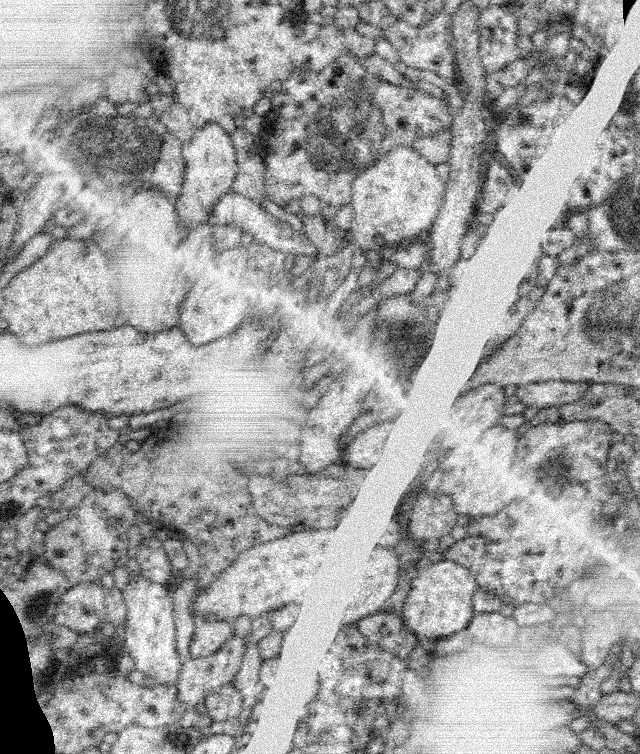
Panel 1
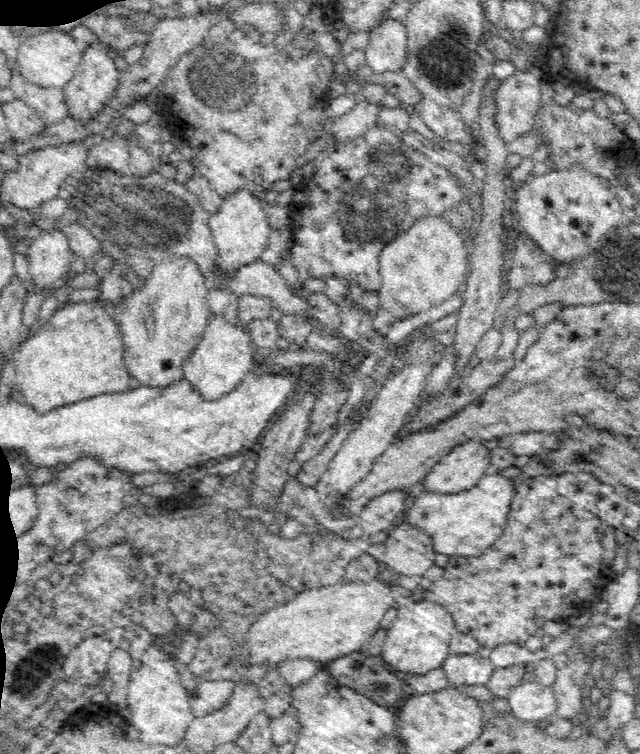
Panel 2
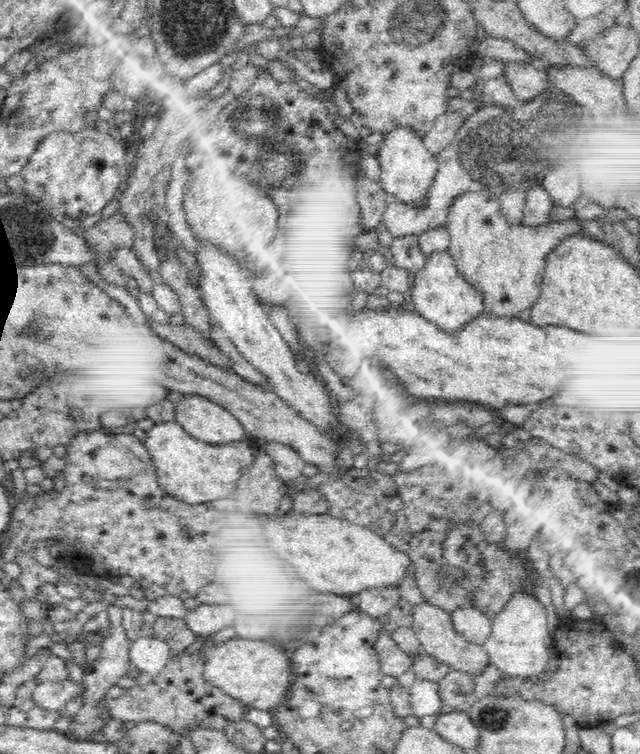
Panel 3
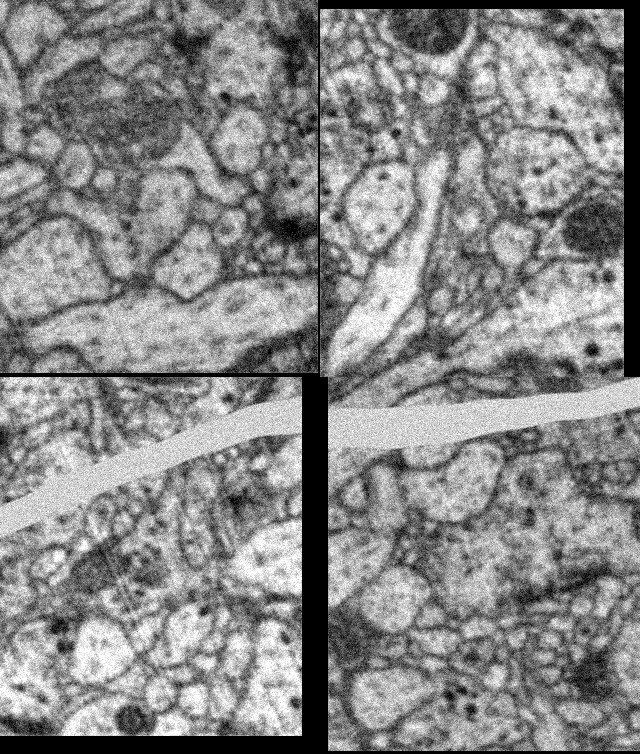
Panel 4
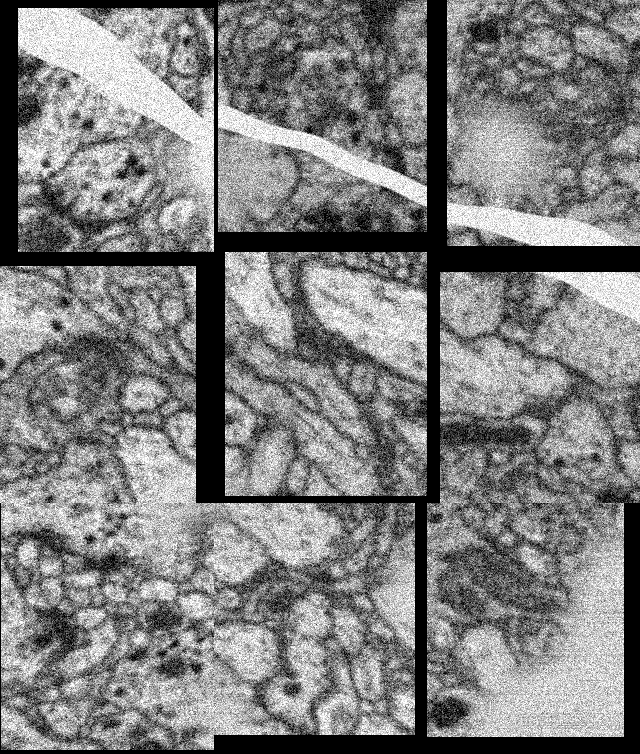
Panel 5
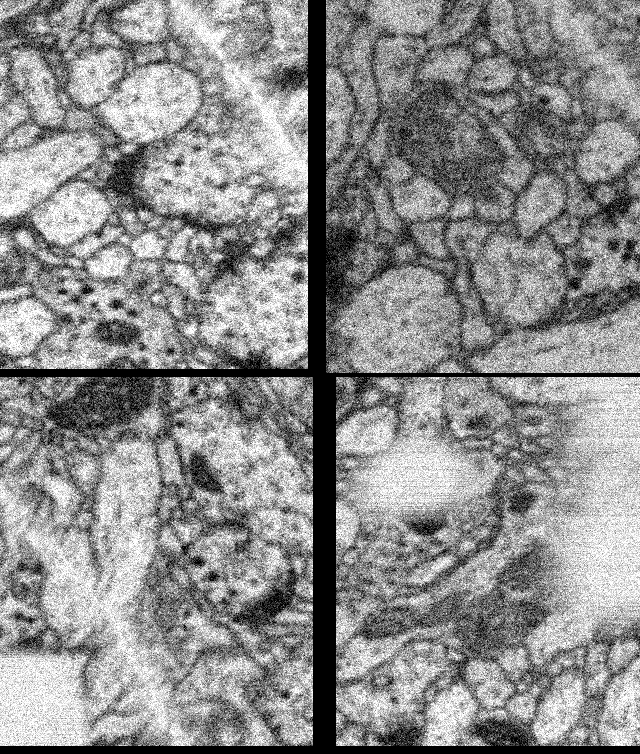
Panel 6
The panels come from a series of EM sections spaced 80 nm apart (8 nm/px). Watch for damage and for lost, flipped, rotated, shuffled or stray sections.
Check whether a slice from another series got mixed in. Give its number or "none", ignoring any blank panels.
none

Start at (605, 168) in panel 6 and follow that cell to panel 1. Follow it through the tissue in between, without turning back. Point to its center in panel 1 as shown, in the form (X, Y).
(210, 162)

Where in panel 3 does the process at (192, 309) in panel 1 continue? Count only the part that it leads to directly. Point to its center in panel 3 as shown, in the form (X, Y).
(438, 295)

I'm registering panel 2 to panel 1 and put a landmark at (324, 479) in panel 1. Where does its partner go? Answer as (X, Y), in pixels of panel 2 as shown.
(335, 538)

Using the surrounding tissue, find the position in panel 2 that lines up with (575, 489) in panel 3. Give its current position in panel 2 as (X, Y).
(102, 558)

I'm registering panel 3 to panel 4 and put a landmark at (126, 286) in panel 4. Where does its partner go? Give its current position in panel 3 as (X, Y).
(511, 312)

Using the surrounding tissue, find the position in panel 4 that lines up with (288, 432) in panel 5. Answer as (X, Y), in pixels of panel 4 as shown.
(368, 461)

